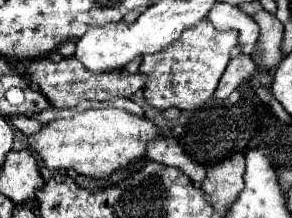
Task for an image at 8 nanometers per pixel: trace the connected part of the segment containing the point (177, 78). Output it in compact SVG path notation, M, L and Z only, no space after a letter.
M203 20L195 28L185 30L165 50L143 56L139 70L147 74L147 84L143 88L147 102L157 110L167 110L167 108L191 110L201 106L213 96L219 78L223 76L229 64L231 58L229 52L235 44L237 44L237 32L233 30L219 32L209 20Z

